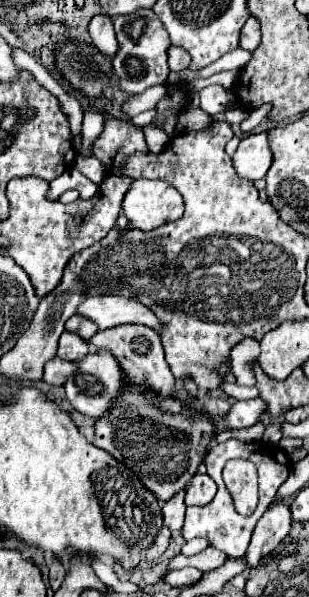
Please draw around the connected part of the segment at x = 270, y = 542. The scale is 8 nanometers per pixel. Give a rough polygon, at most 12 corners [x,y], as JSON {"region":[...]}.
{"region":[[277,502],[259,518],[245,552],[259,566],[289,534],[291,510]]}

